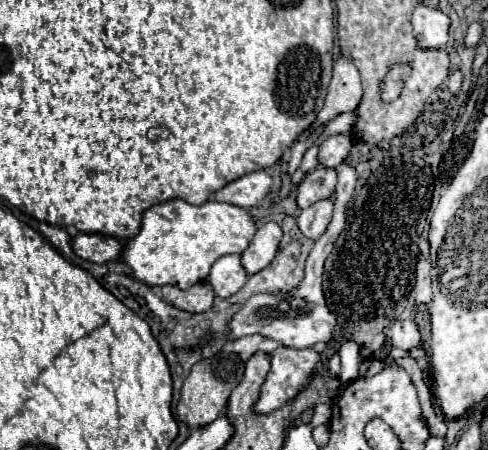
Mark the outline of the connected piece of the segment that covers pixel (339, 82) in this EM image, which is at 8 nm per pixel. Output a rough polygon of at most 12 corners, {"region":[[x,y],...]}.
{"region":[[338,58],[326,94],[308,132],[338,114],[354,112],[360,74],[350,58]]}

